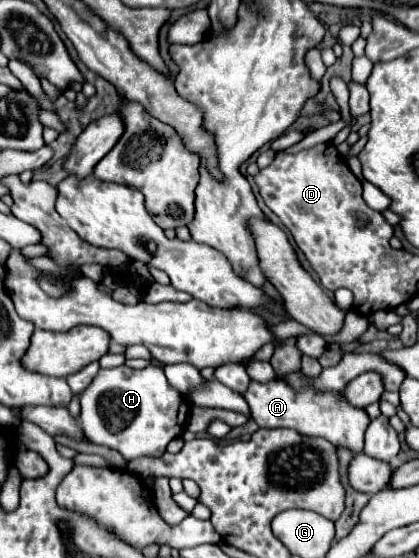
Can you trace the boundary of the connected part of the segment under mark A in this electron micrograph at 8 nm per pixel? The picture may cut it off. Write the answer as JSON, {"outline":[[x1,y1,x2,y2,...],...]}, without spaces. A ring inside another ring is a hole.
{"outline":[[271,380,267,384,251,382,243,398,247,400,251,408,251,418,257,422,259,428,293,428,301,436,325,438,337,448,347,448,353,454,363,452,363,434,371,418,365,410,345,404,341,392,293,392,287,382]]}

